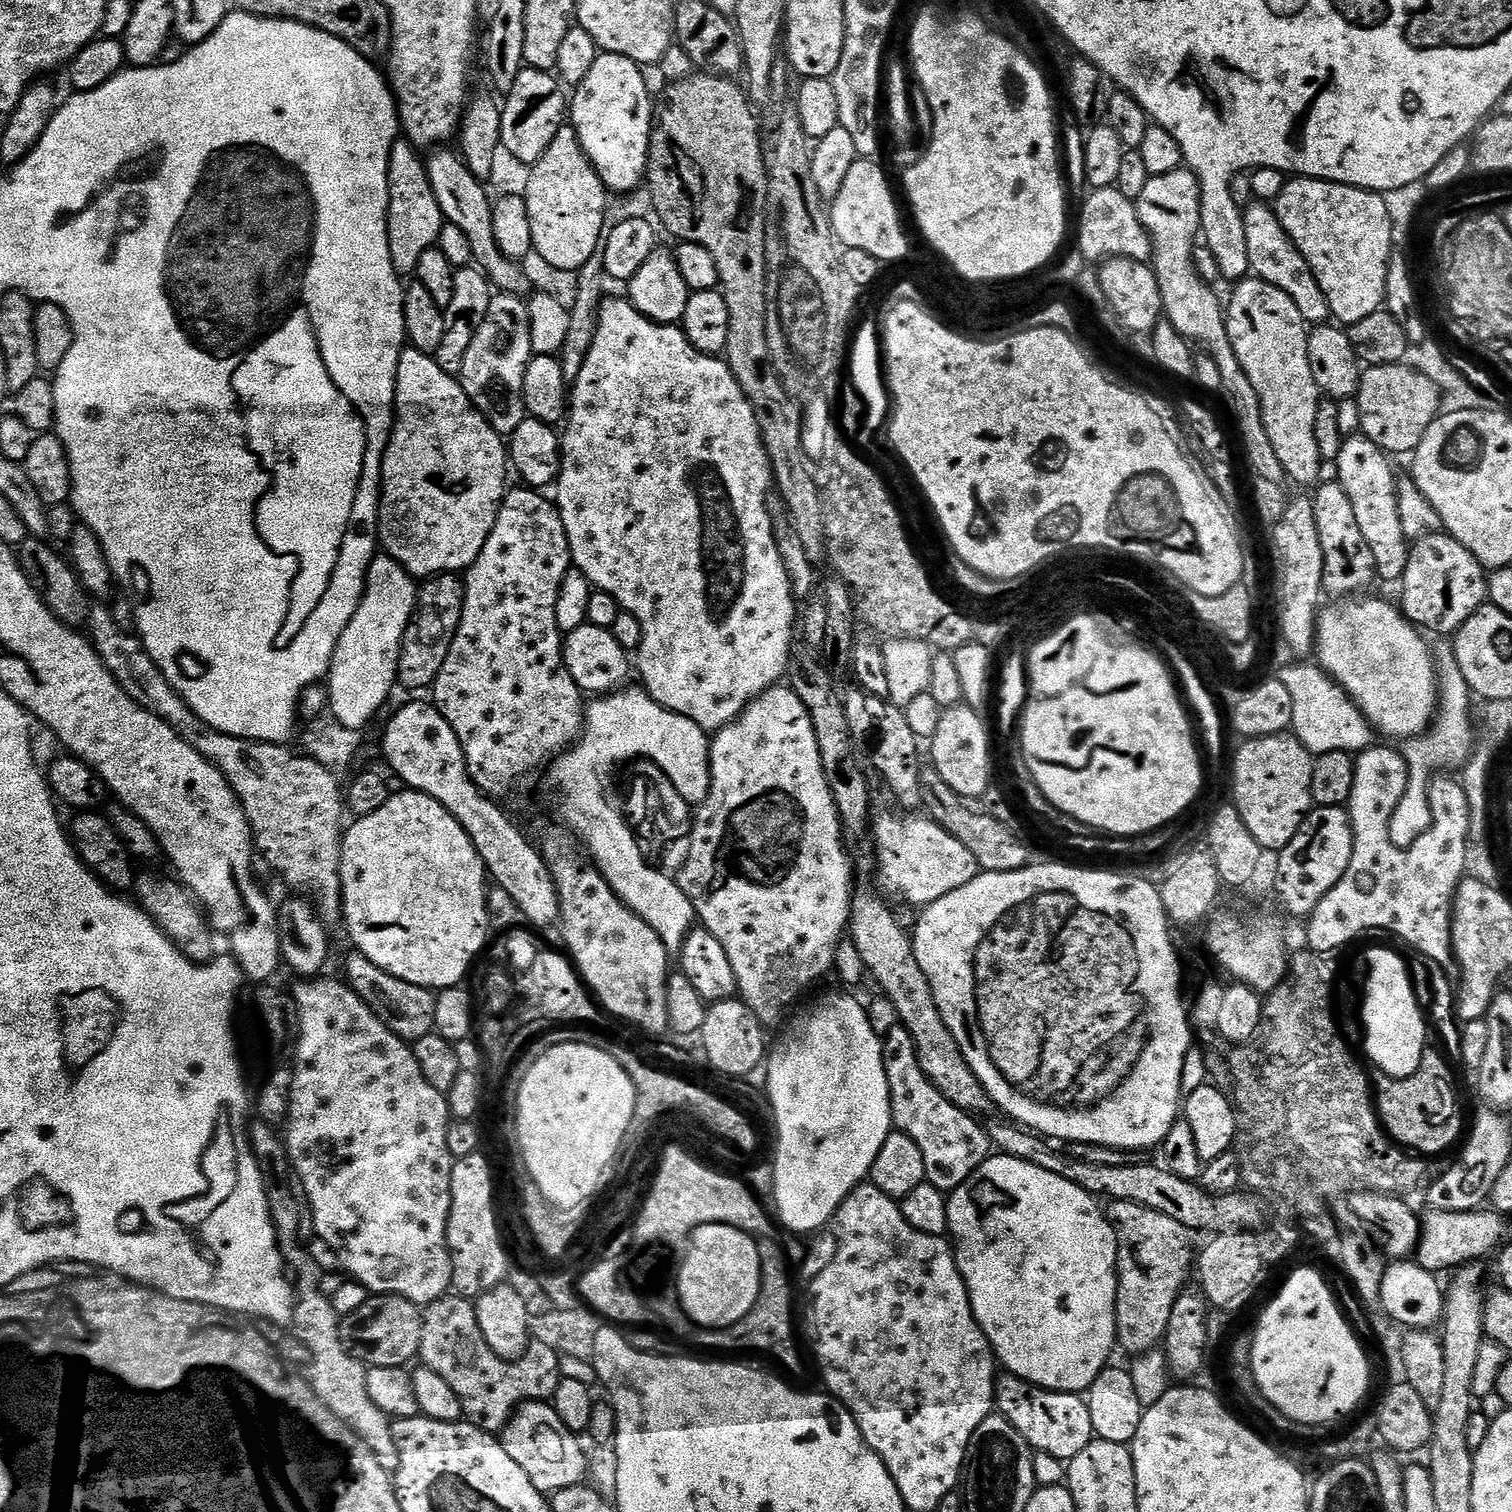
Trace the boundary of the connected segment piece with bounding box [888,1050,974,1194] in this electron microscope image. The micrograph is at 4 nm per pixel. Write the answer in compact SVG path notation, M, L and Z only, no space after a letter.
M915 1051L896 1052L889 1058L888 1088L894 1099L904 1100L904 1109L896 1116L896 1124L901 1128L897 1129L914 1145L922 1161L922 1176L926 1183L944 1194L950 1186L961 1184L967 1176L971 1176L974 1171L972 1132L964 1121L965 1113L948 1101L925 1076L917 1064Z

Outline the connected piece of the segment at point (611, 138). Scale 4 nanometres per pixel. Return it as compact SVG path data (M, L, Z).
M600 52L594 58L594 62L586 70L580 83L575 85L572 96L572 105L567 105L566 112L572 115L570 127L576 133L576 139L580 141L580 148L588 157L592 169L600 176L600 182L609 193L628 192L636 183L642 180L642 152L636 147L641 147L640 120L636 117L636 111L640 108L640 72L641 69L633 60L619 56L613 52Z

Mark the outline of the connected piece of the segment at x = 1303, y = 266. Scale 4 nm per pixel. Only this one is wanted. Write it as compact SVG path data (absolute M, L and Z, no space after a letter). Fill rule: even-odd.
M1252 202L1252 205L1247 209L1243 209L1243 224L1244 232L1242 241L1247 248L1248 253L1248 267L1259 279L1266 281L1267 284L1278 286L1281 290L1288 293L1291 303L1312 322L1324 322L1329 319L1330 313L1328 306L1324 301L1319 289L1316 287L1316 280L1309 273L1308 263L1300 256L1300 251L1292 244L1292 240L1284 233L1284 227L1278 222L1275 211L1267 203Z

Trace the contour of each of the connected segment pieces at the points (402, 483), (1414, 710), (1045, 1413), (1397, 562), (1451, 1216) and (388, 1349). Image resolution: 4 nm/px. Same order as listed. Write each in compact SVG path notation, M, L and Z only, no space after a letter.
M408 346L408 349L405 350L404 353L401 354L400 357L396 360L396 393L393 394L392 400L396 403L396 417L392 420L392 433L388 436L388 445L384 448L384 457L380 460L380 544L385 553L390 556L393 560L396 561L397 564L400 565L401 568L404 569L405 572L408 573L409 576L413 578L436 578L439 577L441 574L448 574L444 572L452 572L455 568L463 569L466 564L466 556L464 560L463 552L467 550L468 547L472 544L472 539L476 536L476 531L480 528L480 519L484 516L484 511L488 508L488 503L492 500L492 487L496 484L496 460L492 457L492 448L488 443L491 442L492 436L490 433L484 429L485 421L482 419L479 412L476 411L475 408L472 407L472 403L468 401L468 396L464 391L460 389L460 381L459 379L453 378L452 380L450 377L447 376L446 373L443 372L442 369L439 368L441 365L437 363L435 359L434 361L431 360L430 357L424 353L424 350L421 350L419 347L416 346Z
M1360 598L1332 602L1336 604L1315 617L1315 663L1344 690L1380 736L1397 736L1400 742L1417 737L1429 727L1438 702L1423 635L1404 619L1399 607L1391 608L1384 600L1356 599Z
M1004 1374L996 1384L996 1404L1001 1414L1012 1423L1013 1430L1030 1447L1061 1462L1077 1456L1093 1439L1085 1401L1078 1397L1071 1392L1050 1392L1046 1388L1035 1387L1011 1374Z
M1362 434L1349 435L1341 443L1336 454L1334 480L1350 502L1356 528L1360 532L1363 547L1374 565L1375 575L1379 579L1381 576L1384 580L1396 582L1404 575L1410 544L1403 531L1401 516L1396 510L1394 496L1396 490L1392 486L1392 472L1388 469L1388 460L1389 457Z
M1432 1210L1420 1221L1420 1241L1415 1248L1414 1260L1427 1272L1439 1274L1443 1268L1452 1268L1466 1260L1474 1260L1487 1252L1495 1253L1501 1247L1505 1217L1495 1210L1488 1212L1442 1212Z
M372 1294L366 1302L350 1315L339 1321L336 1336L340 1339L339 1351L349 1355L368 1368L403 1369L408 1359L417 1355L420 1339L418 1308L411 1300L401 1300L398 1296Z

